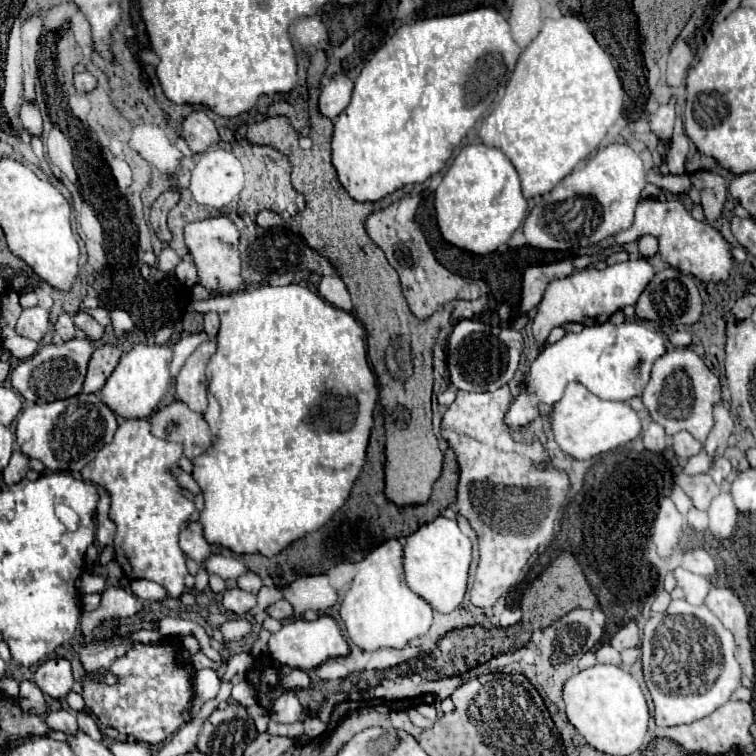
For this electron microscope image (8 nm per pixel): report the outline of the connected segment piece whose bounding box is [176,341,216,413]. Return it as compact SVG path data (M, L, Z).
M216 341L202 343L182 365L176 375L176 393L192 411L204 413L208 407L206 399L206 363L216 353Z

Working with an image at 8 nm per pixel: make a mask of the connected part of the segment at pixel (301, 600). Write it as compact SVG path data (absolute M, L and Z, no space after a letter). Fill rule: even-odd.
M326 575L300 577L284 589L284 599L292 605L294 615L302 617L306 611L324 611L338 601Z

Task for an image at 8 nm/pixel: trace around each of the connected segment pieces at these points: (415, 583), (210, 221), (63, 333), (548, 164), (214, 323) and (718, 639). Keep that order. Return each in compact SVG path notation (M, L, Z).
M436 517L430 523L424 523L418 531L410 533L404 541L404 583L412 593L422 597L438 613L454 611L466 593L468 567L472 559L472 543L460 531L456 521L446 517Z
M218 215L218 217L206 217L202 221L192 221L184 227L184 239L188 245L188 251L194 257L200 283L214 293L234 293L240 289L242 275L240 275L240 257L238 257L238 245L240 245L240 231L234 225L232 219Z
M62 313L62 315L58 317L56 325L54 325L54 333L56 333L62 341L70 341L70 339L74 339L74 335L76 335L76 327L74 327L74 323L72 323L72 317L66 315L66 313Z
M574 15L546 19L538 37L522 51L498 109L484 119L480 127L480 141L488 147L500 149L512 161L520 175L524 197L532 199L552 191L552 187L556 187L564 175L568 175L580 161L596 151L608 129L622 115L625 95L613 60L596 43L584 21Z
M208 313L204 315L204 331L208 335L216 335L220 329L220 317L216 313Z
M684 599L672 601L666 613L658 613L648 619L642 639L642 665L644 679L656 707L654 719L660 727L694 723L708 717L718 707L722 707L730 699L732 691L740 685L740 665L734 659L732 633L720 623L720 619L716 619L716 615L712 615L712 611L708 611L706 605L696 607Z

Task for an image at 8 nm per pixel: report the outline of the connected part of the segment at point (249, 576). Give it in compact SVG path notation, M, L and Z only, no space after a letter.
M247 571L242 574L242 577L238 578L237 586L240 587L240 589L244 589L244 591L248 591L248 593L258 595L258 591L260 591L262 587L262 579L255 573Z

